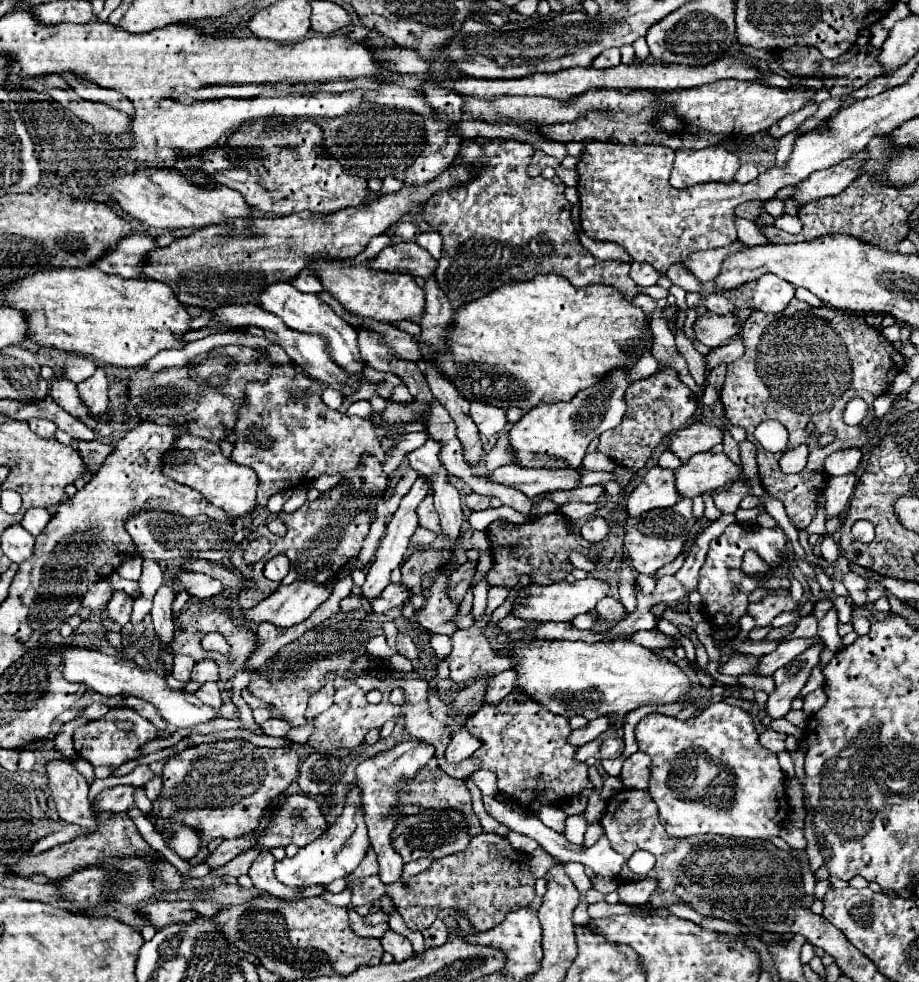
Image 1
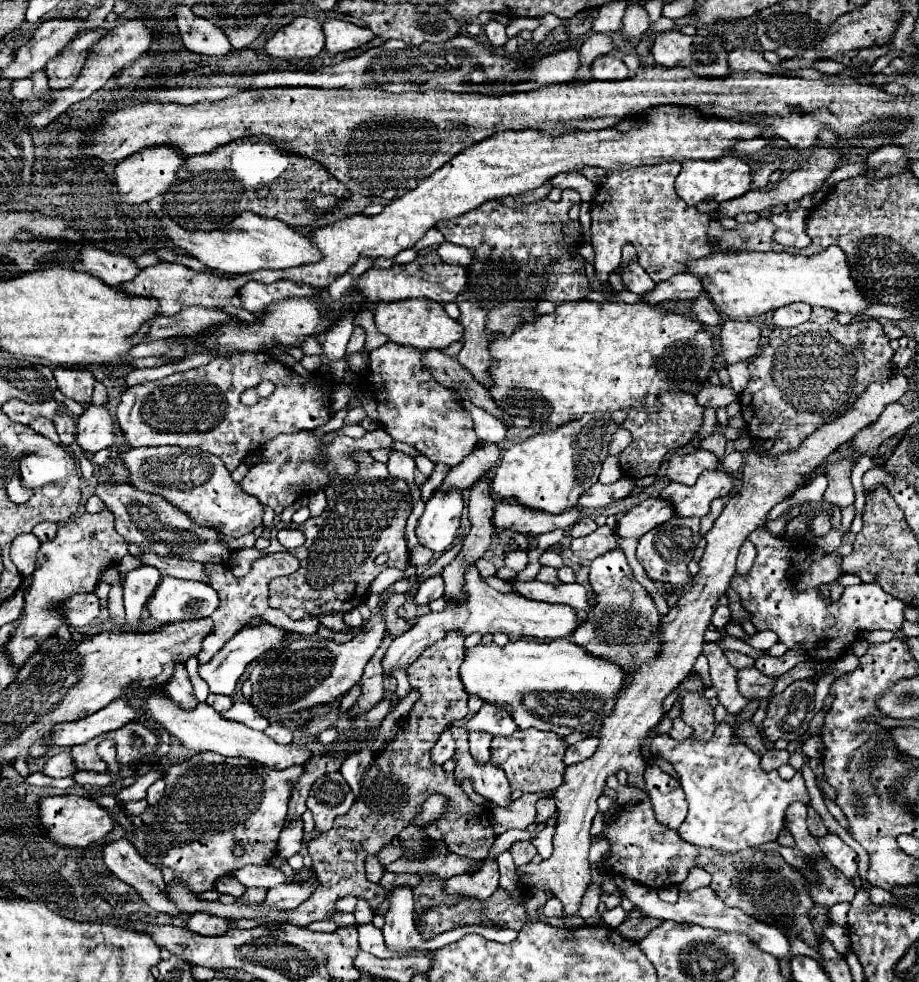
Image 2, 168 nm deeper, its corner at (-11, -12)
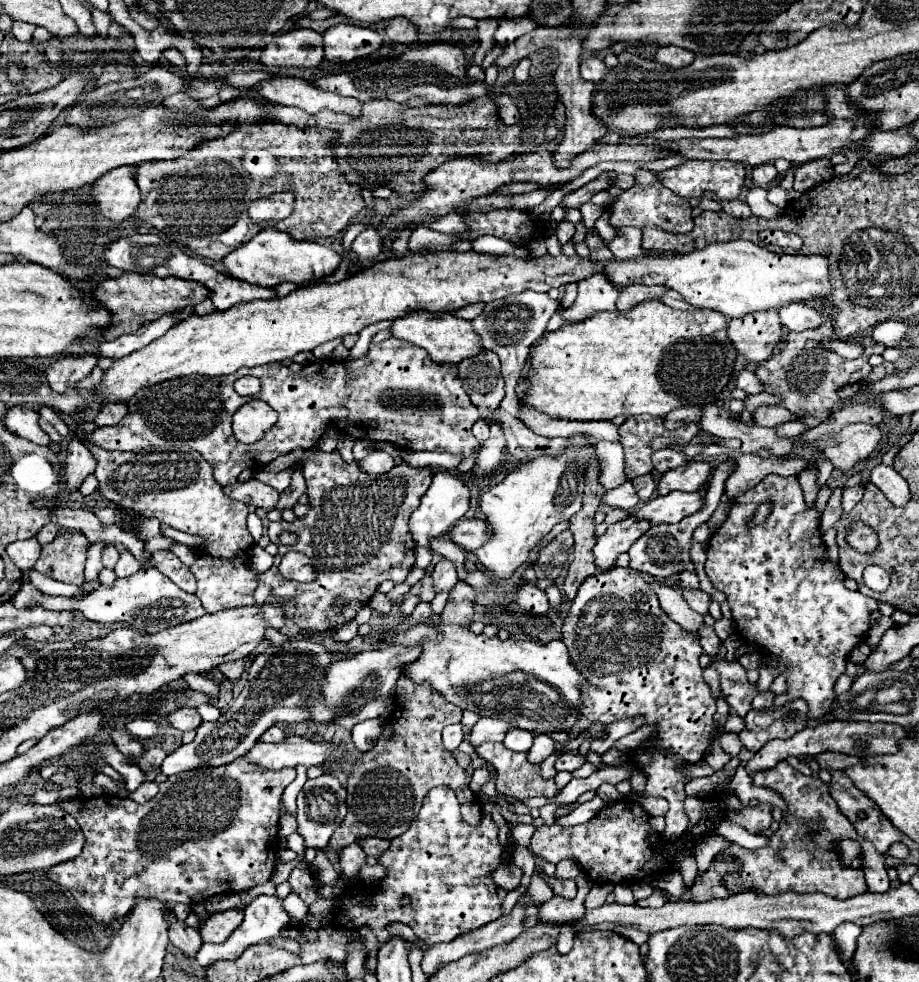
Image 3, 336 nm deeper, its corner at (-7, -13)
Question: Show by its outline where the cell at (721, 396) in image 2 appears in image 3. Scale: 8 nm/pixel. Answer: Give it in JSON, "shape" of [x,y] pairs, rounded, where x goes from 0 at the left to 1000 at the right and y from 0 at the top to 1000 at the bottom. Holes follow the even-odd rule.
{"shape":[[[738,415],[736,420],[729,420],[725,424],[725,436],[727,438],[733,438],[738,432],[744,432],[744,430],[760,430],[764,424],[764,415]]]}

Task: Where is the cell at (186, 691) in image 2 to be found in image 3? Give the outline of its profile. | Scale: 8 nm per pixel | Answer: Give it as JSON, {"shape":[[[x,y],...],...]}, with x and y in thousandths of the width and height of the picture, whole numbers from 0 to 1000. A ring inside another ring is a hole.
{"shape":[[[196,719],[192,725],[185,725],[185,727],[181,729],[181,733],[185,735],[185,739],[189,739],[189,741],[196,743],[196,745],[215,741],[218,735],[220,735],[215,723],[209,721],[209,719]]]}

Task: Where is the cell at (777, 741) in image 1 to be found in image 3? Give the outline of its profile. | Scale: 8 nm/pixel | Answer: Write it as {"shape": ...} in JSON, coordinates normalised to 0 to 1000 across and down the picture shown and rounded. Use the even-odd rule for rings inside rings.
{"shape":[[[851,774],[849,778],[844,778],[844,782],[836,782],[831,786],[823,786],[820,788],[820,798],[825,800],[836,800],[842,802],[851,809],[851,813],[857,819],[857,825],[853,829],[853,835],[849,837],[847,847],[842,847],[842,851],[838,853],[838,862],[836,864],[827,864],[827,866],[812,866],[805,864],[803,859],[799,859],[794,866],[788,866],[783,872],[792,874],[799,872],[807,878],[807,888],[803,890],[794,890],[790,892],[790,902],[803,910],[810,906],[827,906],[831,910],[849,910],[849,908],[871,908],[871,910],[881,910],[881,908],[894,908],[901,910],[905,914],[927,914],[934,912],[942,906],[942,896],[940,896],[940,888],[934,884],[921,884],[912,870],[910,870],[910,859],[916,853],[934,853],[931,843],[927,841],[927,837],[914,829],[908,813],[903,811],[902,801],[888,789],[875,789],[868,786],[866,782],[862,782],[855,774]]]}

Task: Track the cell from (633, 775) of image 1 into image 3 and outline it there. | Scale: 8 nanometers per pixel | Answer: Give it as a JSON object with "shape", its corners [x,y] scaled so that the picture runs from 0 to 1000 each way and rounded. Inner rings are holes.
{"shape":[[[668,576],[662,578],[662,582],[651,580],[649,587],[640,587],[640,591],[631,595],[622,619],[614,629],[612,654],[618,658],[625,678],[638,688],[638,697],[633,699],[635,705],[633,731],[620,741],[620,752],[627,752],[644,735],[664,737],[692,728],[702,729],[703,738],[714,738],[714,747],[690,763],[690,768],[687,766],[686,772],[705,790],[703,809],[718,811],[729,819],[729,825],[725,827],[723,851],[725,853],[742,851],[744,845],[749,843],[749,831],[744,827],[746,792],[741,782],[744,778],[766,774],[768,762],[773,758],[775,729],[779,725],[779,713],[773,705],[773,699],[764,692],[764,680],[760,674],[760,670],[764,668],[764,660],[760,650],[720,623],[714,603],[694,587],[692,580]],[[714,752],[719,755],[718,758],[714,758]],[[702,766],[706,768],[697,768]]]}

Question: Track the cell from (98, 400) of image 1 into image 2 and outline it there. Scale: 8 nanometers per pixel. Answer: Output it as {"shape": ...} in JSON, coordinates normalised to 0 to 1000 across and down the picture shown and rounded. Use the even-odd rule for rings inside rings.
{"shape":[[[115,412],[96,414],[94,421],[85,427],[83,451],[94,461],[104,461],[124,453],[124,431]]]}

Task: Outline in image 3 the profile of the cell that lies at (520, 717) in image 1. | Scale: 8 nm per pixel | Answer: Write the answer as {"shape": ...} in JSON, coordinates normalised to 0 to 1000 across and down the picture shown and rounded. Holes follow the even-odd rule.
{"shape":[[[531,756],[518,762],[518,768],[533,776],[540,786],[540,804],[546,811],[570,815],[577,811],[605,811],[603,792],[590,792],[588,778],[575,776],[575,766],[557,766],[546,756]]]}

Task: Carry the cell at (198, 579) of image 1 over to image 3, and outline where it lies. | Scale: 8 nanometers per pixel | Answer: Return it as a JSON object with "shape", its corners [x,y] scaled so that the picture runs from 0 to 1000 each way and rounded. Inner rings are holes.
{"shape":[[[170,578],[150,580],[141,589],[131,589],[122,599],[107,597],[102,603],[91,605],[89,609],[70,609],[70,607],[44,607],[44,601],[39,601],[33,593],[26,593],[22,603],[13,609],[13,615],[17,619],[35,619],[37,615],[48,615],[52,621],[87,621],[91,629],[104,631],[104,633],[135,633],[141,635],[148,642],[168,646],[185,637],[194,637],[198,633],[213,631],[224,625],[213,605],[205,605],[187,591],[183,591],[176,582]]]}

